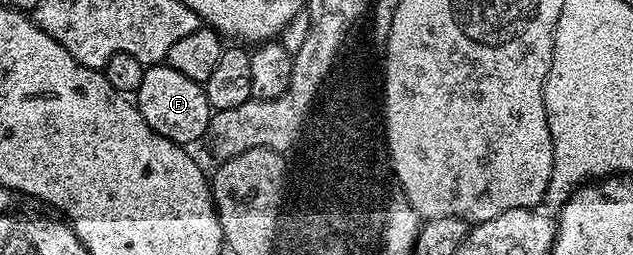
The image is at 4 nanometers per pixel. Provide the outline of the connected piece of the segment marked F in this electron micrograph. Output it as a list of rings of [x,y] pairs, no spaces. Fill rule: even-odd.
[[[151,65],[144,70],[141,85],[134,92],[133,102],[143,120],[154,131],[180,145],[192,145],[198,139],[200,142],[207,134],[207,126],[213,114],[204,84],[189,81],[189,77],[166,65]]]

